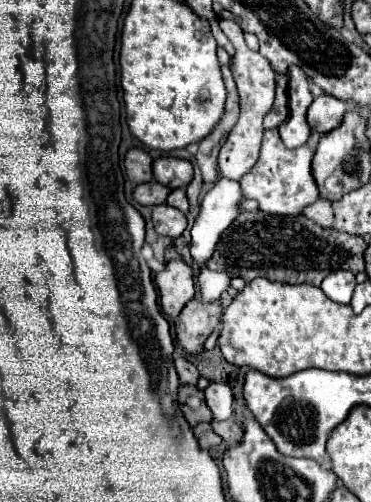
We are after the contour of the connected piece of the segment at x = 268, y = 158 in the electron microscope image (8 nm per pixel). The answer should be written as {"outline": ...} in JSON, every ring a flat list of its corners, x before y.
{"outline":[[276,129,264,131,264,141,260,149,258,163,240,179,244,197,256,199,260,203,260,209,264,213,278,213,278,215,300,215,304,207,312,205,320,199,318,185,312,177,310,165,312,165,314,151,304,145,298,149,286,149,282,145,282,139]]}

